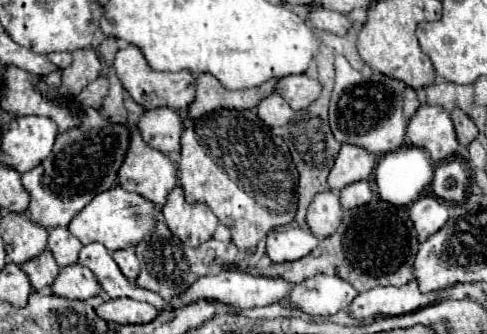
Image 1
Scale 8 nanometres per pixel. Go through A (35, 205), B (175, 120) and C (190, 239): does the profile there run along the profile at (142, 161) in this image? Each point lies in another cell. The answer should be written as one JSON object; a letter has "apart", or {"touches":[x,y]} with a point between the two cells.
{"A":{"touches":[126,154]},"B":{"touches":[148,143]},"C":{"touches":[168,195]}}

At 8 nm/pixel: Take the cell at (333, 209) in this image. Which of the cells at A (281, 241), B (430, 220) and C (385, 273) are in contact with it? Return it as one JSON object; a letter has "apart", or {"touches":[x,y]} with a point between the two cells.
{"A":{"touches":[313,233]},"B":"apart","C":{"touches":[336,228]}}

